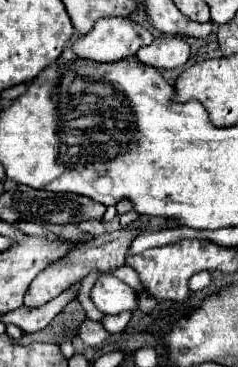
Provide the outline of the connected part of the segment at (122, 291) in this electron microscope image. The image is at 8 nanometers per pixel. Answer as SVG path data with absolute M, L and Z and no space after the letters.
M100 276L90 290L90 300L102 314L120 314L138 306L136 292L116 276Z

